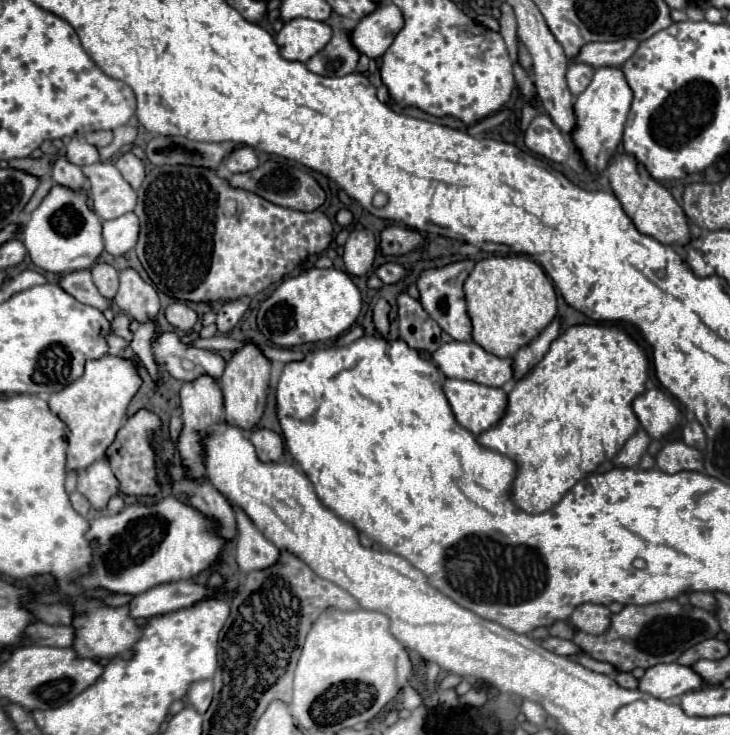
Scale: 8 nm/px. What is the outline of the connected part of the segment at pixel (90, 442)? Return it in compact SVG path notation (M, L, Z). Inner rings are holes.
M104 355L100 359L86 361L84 375L64 387L58 393L48 397L50 409L68 425L68 469L82 471L94 461L106 455L106 449L114 443L116 433L120 431L128 405L132 397L142 387L142 377L138 373L138 361L126 357Z

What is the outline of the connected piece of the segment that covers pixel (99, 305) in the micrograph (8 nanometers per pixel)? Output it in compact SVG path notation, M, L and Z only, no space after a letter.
M84 269L84 271L72 271L72 273L62 275L60 281L58 281L58 285L66 293L70 293L74 299L78 299L80 303L92 305L92 307L96 307L100 311L104 311L106 307L112 305L110 299L106 299L106 297L102 297L98 293L96 285L92 283L92 275L90 275L88 269Z

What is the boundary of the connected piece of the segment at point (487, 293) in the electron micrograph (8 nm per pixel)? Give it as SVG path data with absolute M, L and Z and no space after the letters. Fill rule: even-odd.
M508 255L508 257L488 257L478 261L464 283L468 317L472 321L472 341L496 357L512 357L520 347L538 337L542 329L556 317L558 304L554 289L542 267L530 257Z

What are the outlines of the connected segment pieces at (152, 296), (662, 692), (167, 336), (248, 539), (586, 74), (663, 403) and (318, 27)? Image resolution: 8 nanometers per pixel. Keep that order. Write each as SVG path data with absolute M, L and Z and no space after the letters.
M126 267L120 271L120 289L114 297L114 303L122 313L136 321L156 319L160 311L160 299L152 285L148 285L136 269Z
M664 663L646 669L638 689L650 693L656 699L674 699L688 691L702 689L704 685L706 685L704 679L692 667L684 667L678 663Z
M174 331L158 333L152 339L152 353L156 363L180 381L192 381L200 375L212 375L218 381L226 365L220 355L182 343Z
M236 511L236 523L236 561L240 571L262 571L280 561L280 549L270 543L242 511Z
M572 63L568 67L568 73L566 73L566 81L568 81L570 93L572 95L580 95L588 87L588 83L592 79L592 73L594 73L592 67L588 67L584 63Z
M652 388L638 395L632 403L640 427L652 437L660 439L680 423L680 411L674 400L662 389Z
M292 19L284 23L280 33L276 35L276 43L280 45L280 53L284 59L306 63L312 55L324 49L330 37L332 29L322 21Z

